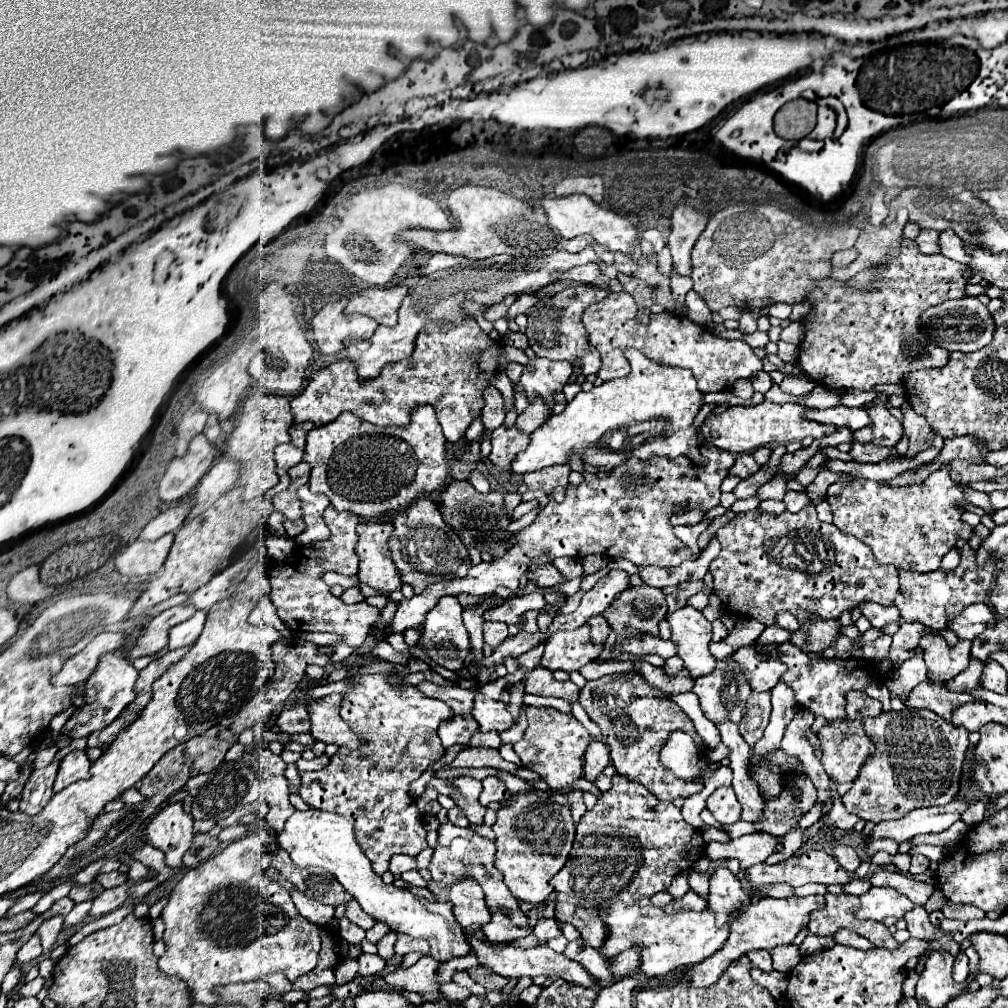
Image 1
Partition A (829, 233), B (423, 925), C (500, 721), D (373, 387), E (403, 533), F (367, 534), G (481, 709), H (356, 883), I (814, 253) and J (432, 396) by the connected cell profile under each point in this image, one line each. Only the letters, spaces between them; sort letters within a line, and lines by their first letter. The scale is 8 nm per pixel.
A I
B H
C G
D J
E
F

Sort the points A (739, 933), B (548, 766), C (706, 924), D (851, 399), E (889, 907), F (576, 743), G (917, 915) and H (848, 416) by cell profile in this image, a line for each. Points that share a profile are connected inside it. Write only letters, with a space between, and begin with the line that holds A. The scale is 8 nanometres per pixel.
A
B F
C
D
E
G
H

